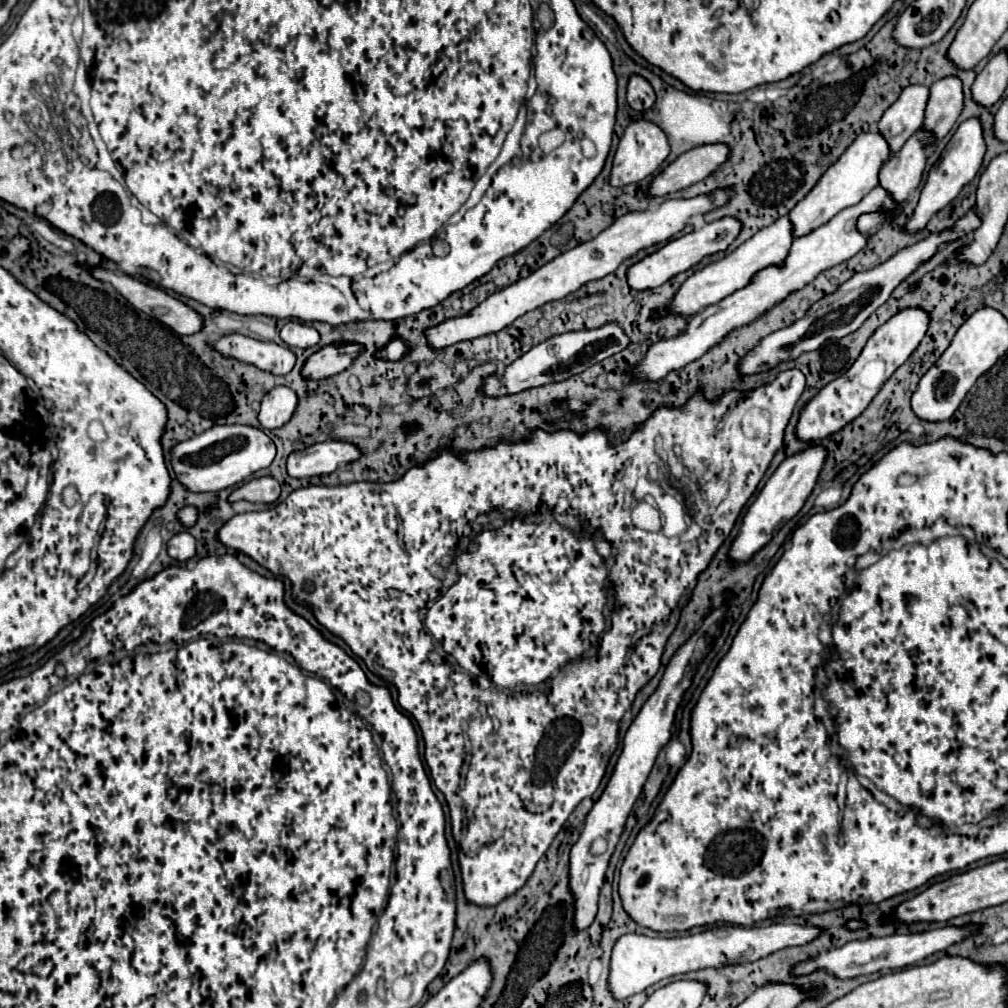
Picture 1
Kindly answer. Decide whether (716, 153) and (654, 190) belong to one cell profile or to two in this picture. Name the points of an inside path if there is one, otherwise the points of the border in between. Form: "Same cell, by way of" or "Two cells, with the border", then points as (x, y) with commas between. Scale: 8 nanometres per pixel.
Same cell, by way of (686, 175)

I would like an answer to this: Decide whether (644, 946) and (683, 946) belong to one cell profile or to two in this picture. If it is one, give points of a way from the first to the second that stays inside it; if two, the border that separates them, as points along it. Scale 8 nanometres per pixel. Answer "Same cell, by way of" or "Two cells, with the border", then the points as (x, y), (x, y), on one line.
Same cell, by way of (664, 945)

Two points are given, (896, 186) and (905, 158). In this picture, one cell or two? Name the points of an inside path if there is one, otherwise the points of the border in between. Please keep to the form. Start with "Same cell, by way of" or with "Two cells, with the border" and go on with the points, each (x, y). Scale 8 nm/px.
Same cell, by way of (900, 172)

